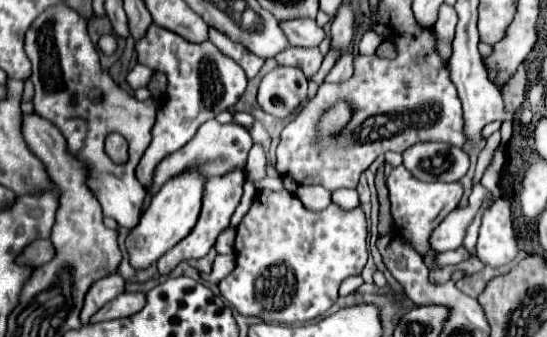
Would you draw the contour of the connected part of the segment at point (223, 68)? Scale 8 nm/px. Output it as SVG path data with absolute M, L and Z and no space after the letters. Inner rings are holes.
M150 24L144 38L136 42L136 54L140 64L152 70L160 70L168 76L168 92L164 102L166 108L158 110L152 128L152 142L146 148L140 164L136 166L136 178L146 186L152 180L152 172L156 164L164 156L182 148L188 140L192 140L196 130L206 120L216 118L220 112L228 110L240 100L240 96L246 90L248 78L244 70L232 58L222 54L210 40L190 42L180 34L160 28L156 24Z

